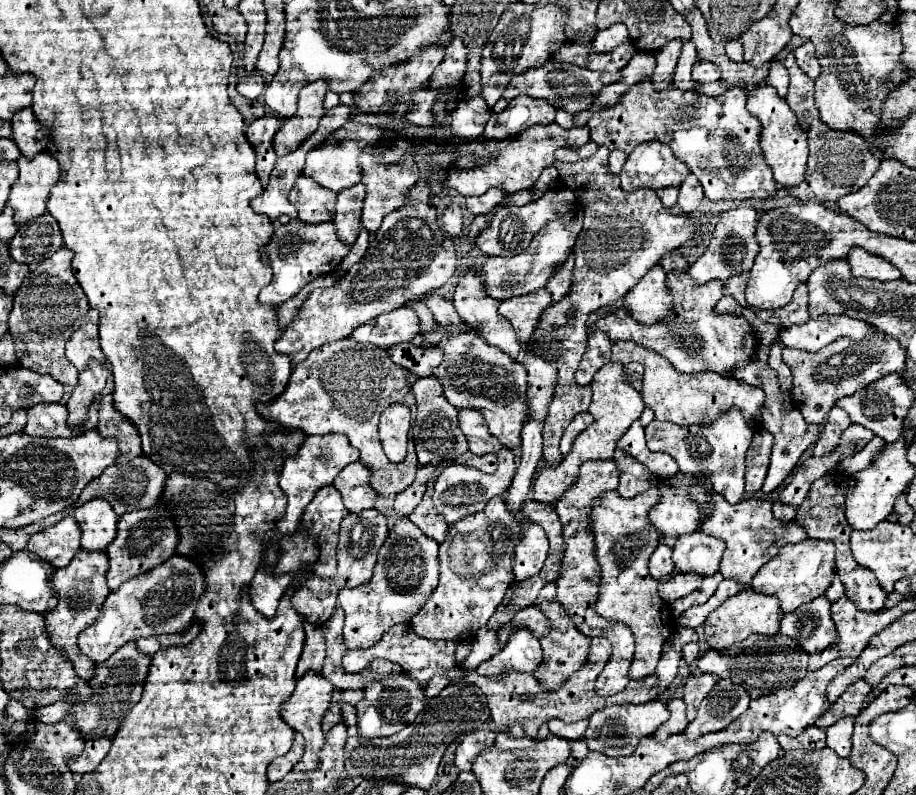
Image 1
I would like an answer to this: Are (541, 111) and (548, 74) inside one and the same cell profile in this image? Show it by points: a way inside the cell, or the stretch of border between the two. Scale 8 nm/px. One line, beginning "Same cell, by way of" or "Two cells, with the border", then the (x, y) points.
Two cells, with the border (493, 113), (503, 112), (514, 98), (521, 95), (548, 101), (557, 109)

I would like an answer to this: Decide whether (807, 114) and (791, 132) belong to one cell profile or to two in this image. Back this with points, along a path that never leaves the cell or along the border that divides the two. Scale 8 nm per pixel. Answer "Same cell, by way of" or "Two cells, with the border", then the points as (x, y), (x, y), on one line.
Two cells, with the border (785, 189), (799, 186), (804, 181), (804, 178), (807, 178), (807, 161), (809, 158), (806, 133), (800, 126), (796, 113), (788, 106), (786, 99)

